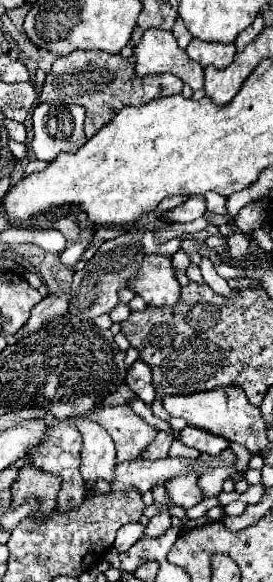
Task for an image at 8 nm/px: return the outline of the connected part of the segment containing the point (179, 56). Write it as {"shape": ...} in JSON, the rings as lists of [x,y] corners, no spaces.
{"shape":[[[150,28],[144,32],[134,56],[138,76],[170,72],[190,84],[192,90],[200,90],[204,86],[204,68],[190,60],[188,54],[176,44],[176,38],[166,30]]]}

